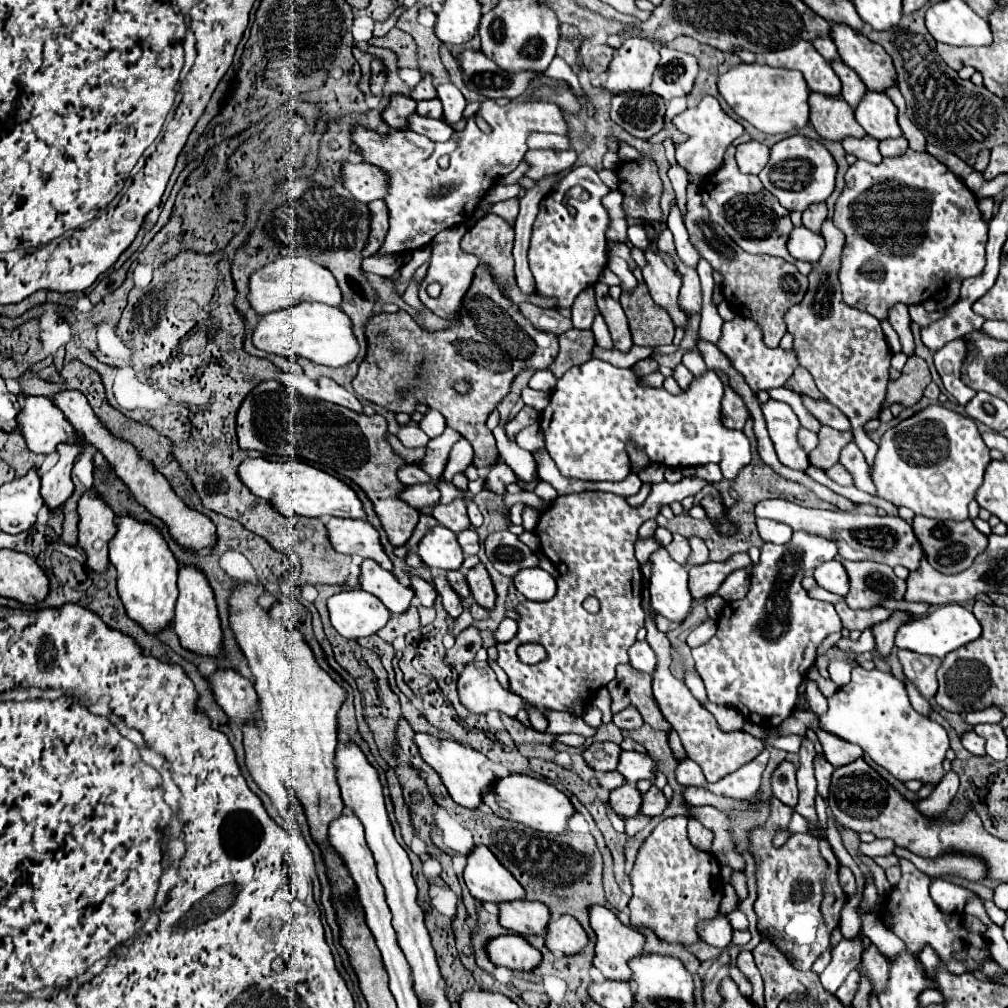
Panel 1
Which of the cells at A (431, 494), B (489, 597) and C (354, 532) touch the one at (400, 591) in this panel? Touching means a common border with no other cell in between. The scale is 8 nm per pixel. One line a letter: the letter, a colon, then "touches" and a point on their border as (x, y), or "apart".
A: apart
B: apart
C: touches (378, 563)

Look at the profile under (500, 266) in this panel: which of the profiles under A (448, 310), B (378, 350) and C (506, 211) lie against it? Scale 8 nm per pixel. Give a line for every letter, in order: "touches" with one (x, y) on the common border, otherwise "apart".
A: touches (464, 250)
B: touches (497, 284)
C: touches (501, 218)

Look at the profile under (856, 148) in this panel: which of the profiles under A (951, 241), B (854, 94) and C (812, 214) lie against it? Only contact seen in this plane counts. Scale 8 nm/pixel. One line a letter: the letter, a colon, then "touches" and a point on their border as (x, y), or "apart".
A: touches (871, 162)
B: apart
C: apart

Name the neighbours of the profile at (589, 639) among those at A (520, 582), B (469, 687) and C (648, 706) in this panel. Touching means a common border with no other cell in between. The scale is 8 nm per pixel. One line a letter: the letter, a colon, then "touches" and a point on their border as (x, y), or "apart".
A: touches (545, 600)
B: touches (526, 701)
C: touches (614, 671)

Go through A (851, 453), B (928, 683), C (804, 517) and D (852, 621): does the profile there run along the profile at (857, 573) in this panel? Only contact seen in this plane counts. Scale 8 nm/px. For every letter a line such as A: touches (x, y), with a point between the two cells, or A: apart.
A: apart
B: apart
C: touches (867, 559)
D: touches (860, 609)

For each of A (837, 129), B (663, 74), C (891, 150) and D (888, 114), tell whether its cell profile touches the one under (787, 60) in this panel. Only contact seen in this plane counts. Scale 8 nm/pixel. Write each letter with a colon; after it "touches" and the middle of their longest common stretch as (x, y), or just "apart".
A: touches (825, 94)
B: apart
C: apart
D: apart

